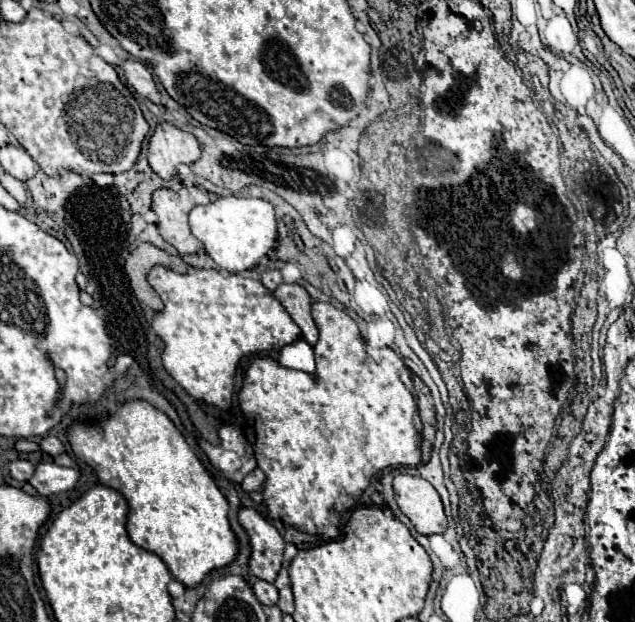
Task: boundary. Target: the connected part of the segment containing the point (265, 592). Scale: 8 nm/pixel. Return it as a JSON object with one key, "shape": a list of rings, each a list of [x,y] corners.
{"shape":[[[251,579],[251,587],[253,587],[253,593],[261,605],[275,605],[277,603],[279,595],[277,595],[275,585],[271,585],[263,579]]]}

